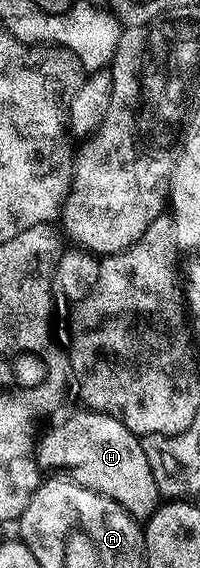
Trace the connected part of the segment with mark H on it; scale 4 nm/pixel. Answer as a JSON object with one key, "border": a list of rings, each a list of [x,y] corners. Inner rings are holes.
{"border":[[[74,411],[36,443],[39,468],[46,473],[61,473],[74,482],[106,495],[133,515],[145,521],[160,505],[160,492],[152,477],[148,457],[144,457],[142,440],[116,417],[101,415],[99,411]]]}

